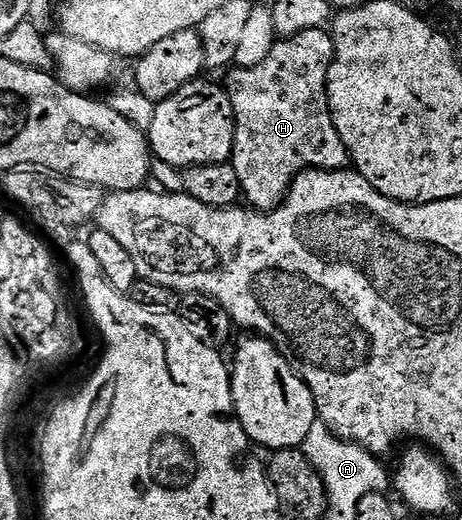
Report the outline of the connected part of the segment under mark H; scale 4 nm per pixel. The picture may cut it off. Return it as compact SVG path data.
M320 28L276 41L261 64L253 68L240 66L230 71L232 74L225 81L235 113L235 143L230 163L237 172L237 180L241 180L243 198L248 207L264 212L276 210L287 197L295 177L303 170L342 170L348 165L347 149L341 136L337 136L327 103L327 77L334 58L334 37Z

